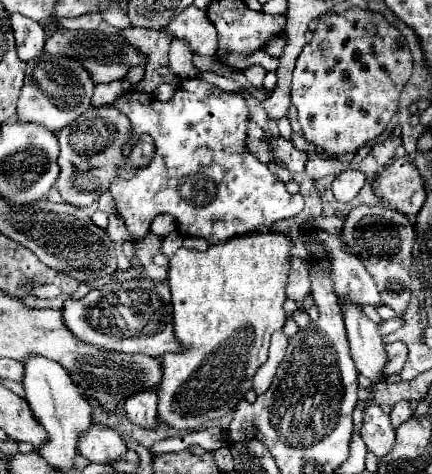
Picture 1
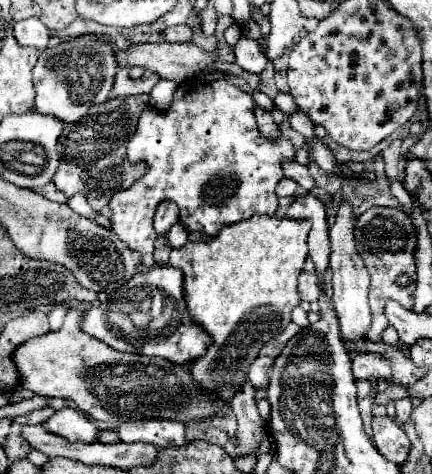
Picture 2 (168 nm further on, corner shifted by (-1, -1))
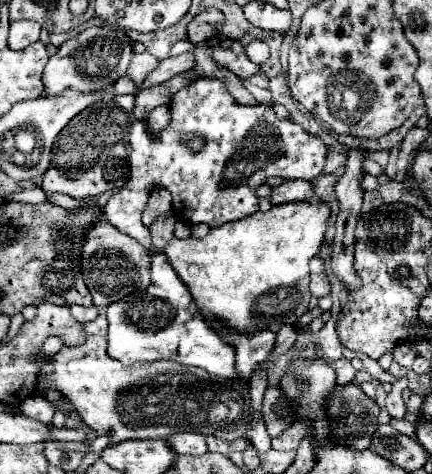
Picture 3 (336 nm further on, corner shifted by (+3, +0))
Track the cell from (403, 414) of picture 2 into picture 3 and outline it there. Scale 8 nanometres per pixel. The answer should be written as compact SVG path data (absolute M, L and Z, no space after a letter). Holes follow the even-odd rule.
M400 378L396 384L392 384L392 390L386 396L386 408L392 418L404 418L406 416L406 406L402 400L402 390L408 388L408 378Z

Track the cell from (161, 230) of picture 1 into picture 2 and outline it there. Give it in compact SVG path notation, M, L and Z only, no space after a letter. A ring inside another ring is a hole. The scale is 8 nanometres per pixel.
M162 201L156 207L154 215L154 229L158 233L168 233L168 229L178 221L178 205L174 201Z

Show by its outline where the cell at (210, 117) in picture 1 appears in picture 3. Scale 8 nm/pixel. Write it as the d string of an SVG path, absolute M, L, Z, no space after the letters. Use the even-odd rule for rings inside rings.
M202 78L194 80L186 88L178 90L172 96L172 120L170 124L152 138L148 132L148 122L136 120L130 134L130 180L122 190L118 190L106 206L102 206L102 216L112 226L116 226L120 232L136 238L148 252L152 252L150 244L150 232L142 224L142 210L146 208L150 190L156 186L166 188L172 194L174 200L174 212L180 216L180 220L188 220L190 224L208 224L210 228L216 228L224 222L234 222L244 216L250 216L258 210L260 198L256 196L256 190L266 184L266 180L284 176L284 178L304 178L312 180L316 178L324 168L326 158L326 144L318 138L308 134L300 124L292 120L278 120L274 116L272 106L240 106L232 94L226 90L224 82L214 78ZM186 134L202 134L206 138L204 146L200 150L192 150L182 142Z

